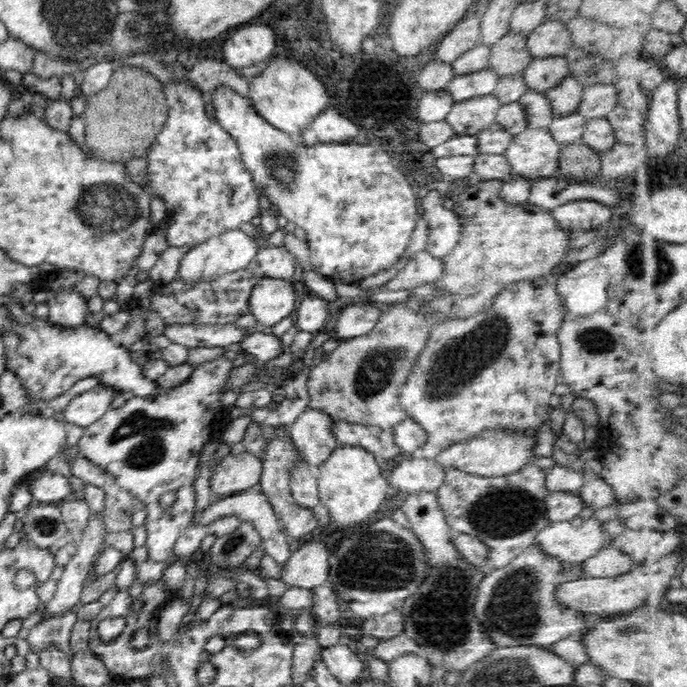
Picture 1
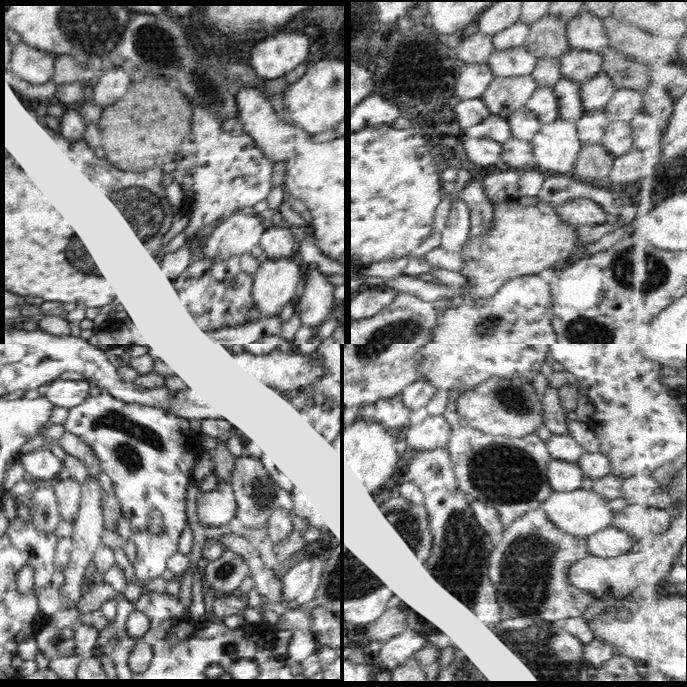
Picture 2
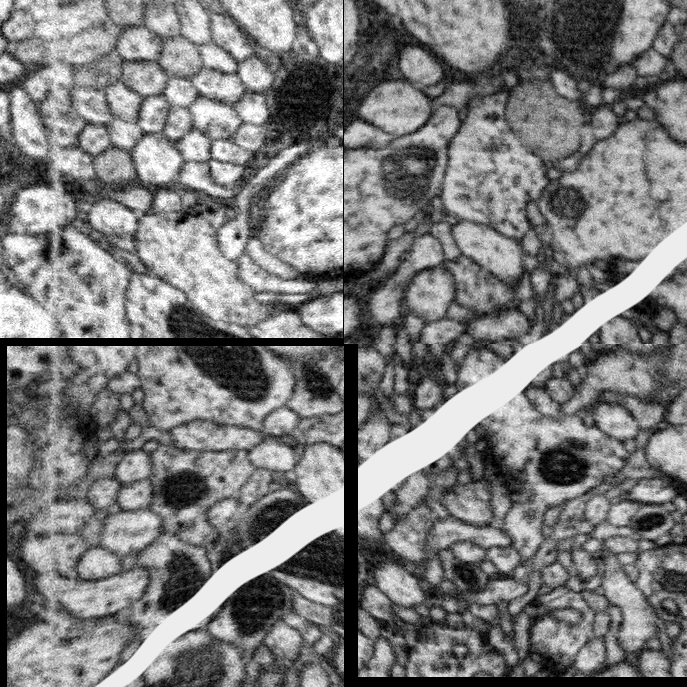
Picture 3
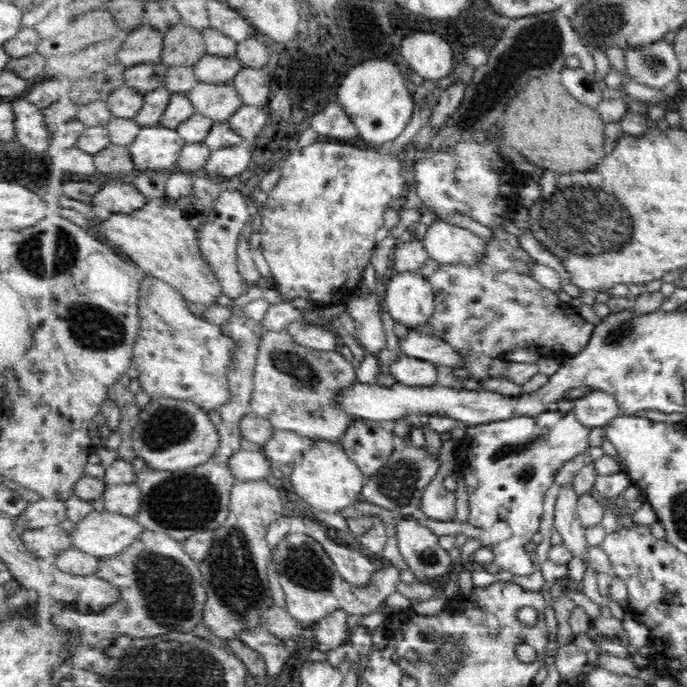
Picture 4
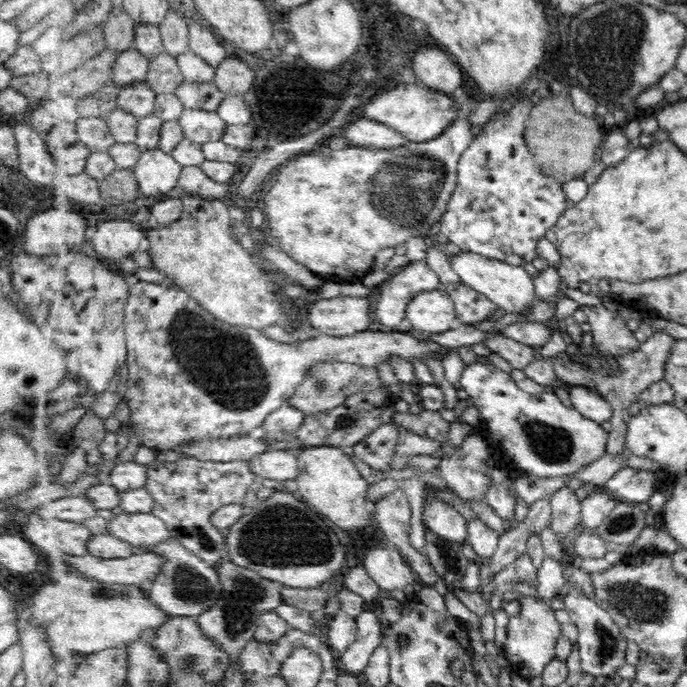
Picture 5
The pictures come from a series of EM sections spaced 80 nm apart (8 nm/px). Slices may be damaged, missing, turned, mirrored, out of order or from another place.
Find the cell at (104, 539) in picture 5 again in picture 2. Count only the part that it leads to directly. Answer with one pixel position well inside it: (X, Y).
(609, 542)

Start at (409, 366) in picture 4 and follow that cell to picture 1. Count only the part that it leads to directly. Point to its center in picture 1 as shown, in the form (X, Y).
(259, 347)

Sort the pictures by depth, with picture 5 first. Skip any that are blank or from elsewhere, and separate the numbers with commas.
5, 3, 1, 2, 4

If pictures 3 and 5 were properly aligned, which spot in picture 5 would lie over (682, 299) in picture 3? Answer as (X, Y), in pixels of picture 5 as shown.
(671, 295)

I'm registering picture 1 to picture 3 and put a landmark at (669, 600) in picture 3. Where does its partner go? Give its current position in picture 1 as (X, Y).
(12, 618)

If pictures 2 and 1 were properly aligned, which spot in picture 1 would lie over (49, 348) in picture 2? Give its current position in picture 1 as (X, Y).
(67, 349)

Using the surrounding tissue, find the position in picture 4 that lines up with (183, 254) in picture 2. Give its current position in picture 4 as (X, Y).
(525, 265)

